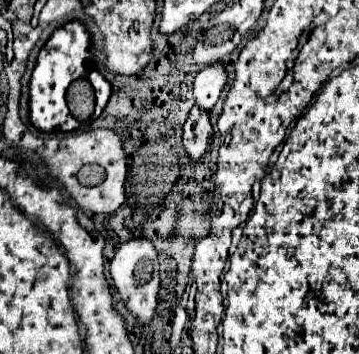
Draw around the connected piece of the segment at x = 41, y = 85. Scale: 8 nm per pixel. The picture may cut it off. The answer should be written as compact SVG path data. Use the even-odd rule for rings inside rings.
M77 20L67 22L67 24L61 28L57 28L59 32L55 30L51 34L51 38L45 42L45 46L39 52L39 58L37 58L37 62L33 68L33 74L31 74L29 85L29 118L35 127L45 132L55 132L55 130L73 132L73 130L77 130L81 126L81 122L75 120L71 116L71 112L69 112L66 102L67 88L69 88L69 84L73 80L85 78L87 74L95 74L93 68L91 68L93 54L91 54L91 50L87 54L87 48L85 48L87 42L91 44L91 34L87 32L87 26ZM68 28L71 28L71 31ZM79 44L81 44L81 48L79 48ZM71 46L73 46L73 52L71 52Z

